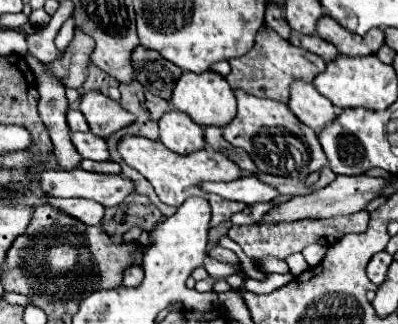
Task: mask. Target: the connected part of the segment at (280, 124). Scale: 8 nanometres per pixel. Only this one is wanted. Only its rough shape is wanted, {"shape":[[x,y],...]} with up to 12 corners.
{"shape":[[233,92],[225,124],[259,172],[305,180],[327,164],[287,104]]}

